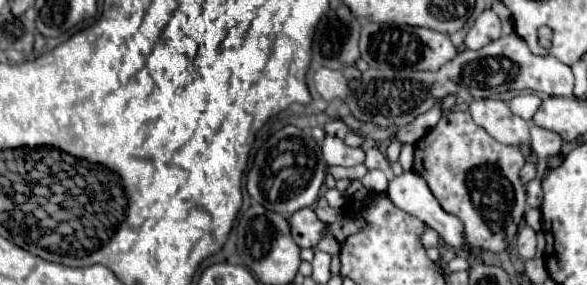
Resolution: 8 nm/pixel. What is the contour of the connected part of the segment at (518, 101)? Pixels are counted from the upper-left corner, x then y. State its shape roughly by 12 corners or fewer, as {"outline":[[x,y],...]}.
{"outline":[[521,94],[509,100],[509,108],[531,122],[543,100],[535,94]]}

